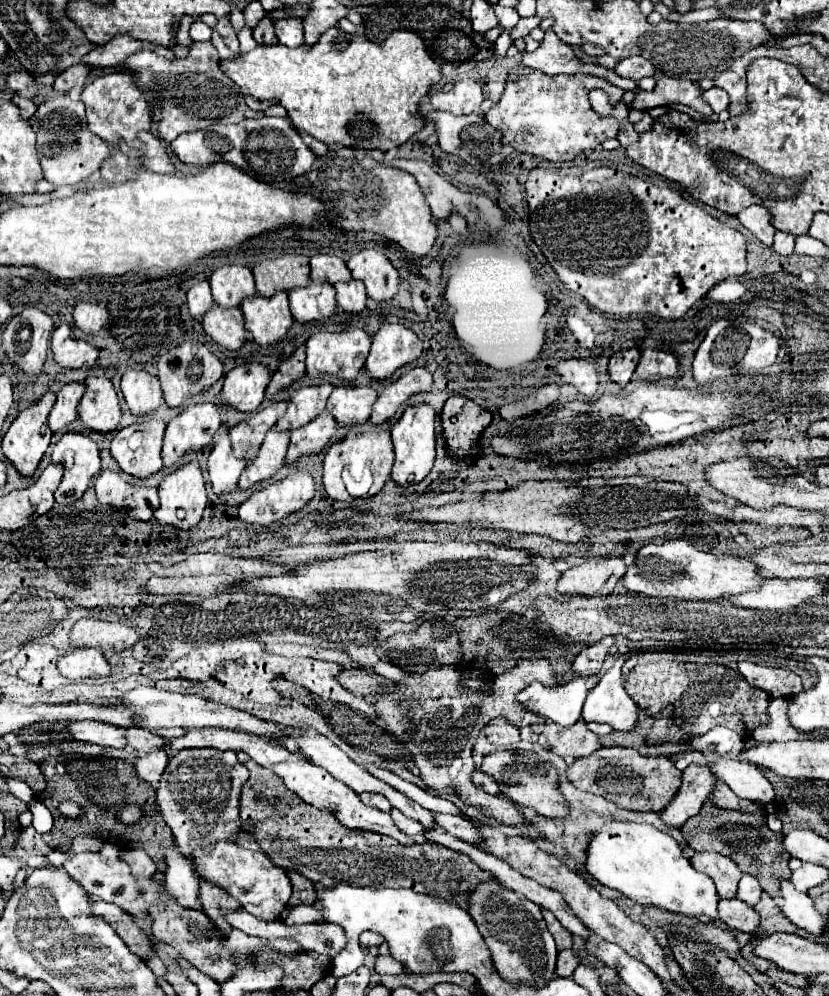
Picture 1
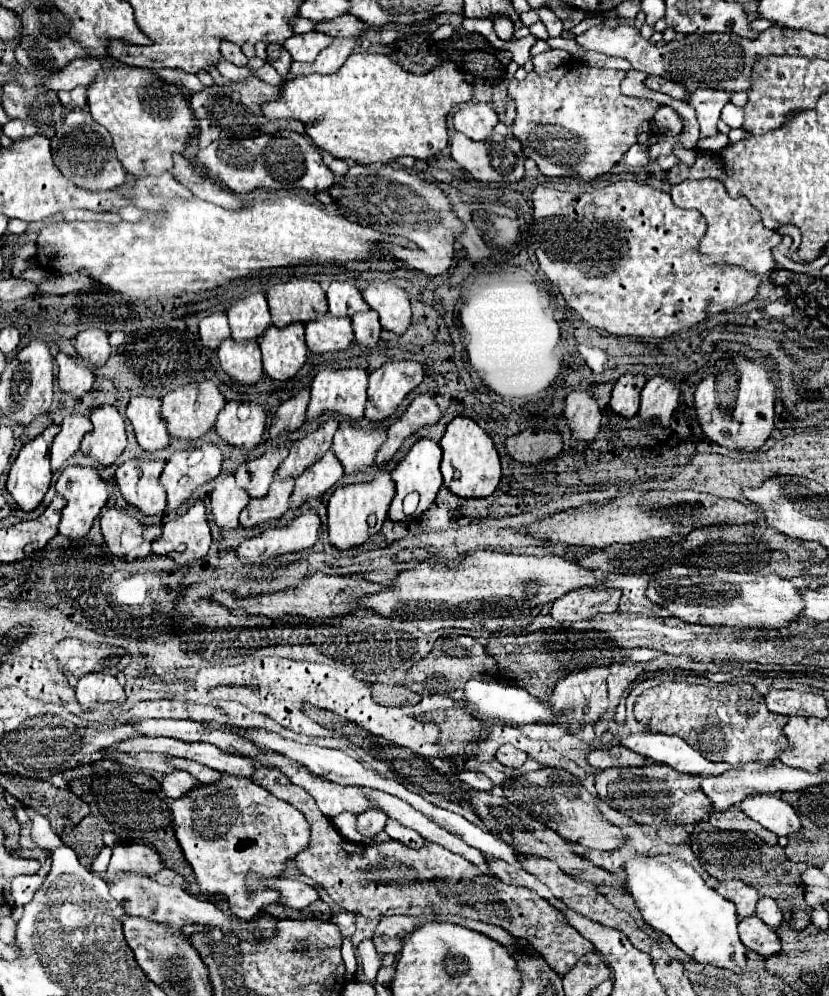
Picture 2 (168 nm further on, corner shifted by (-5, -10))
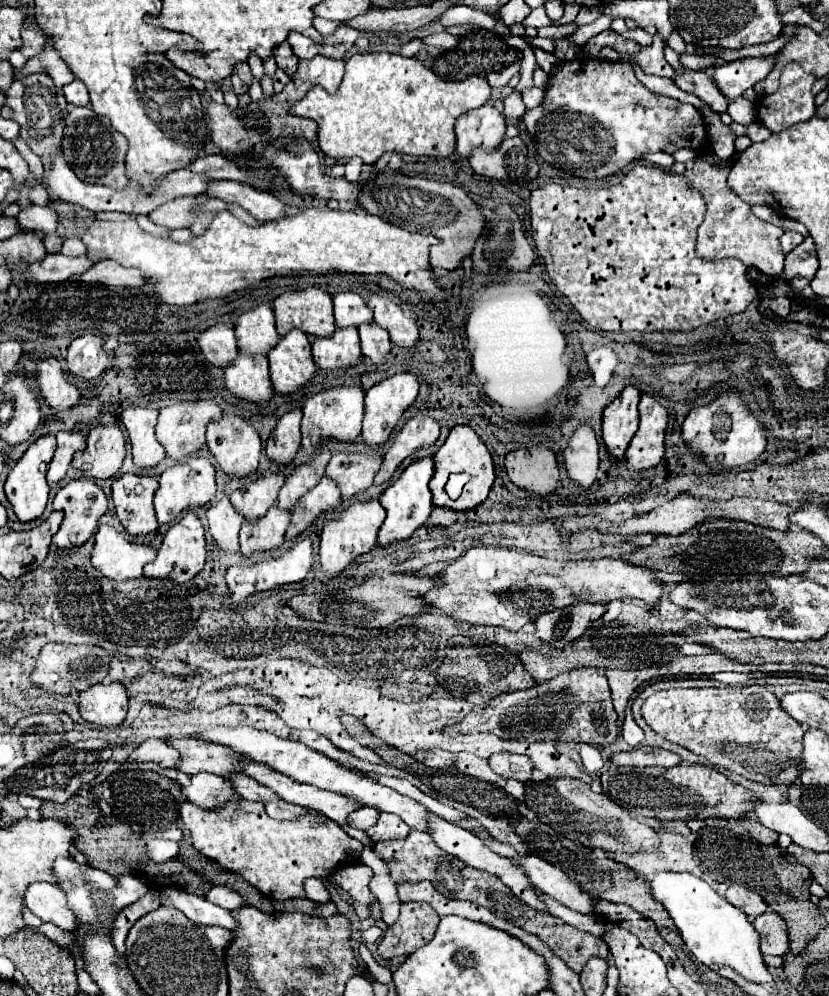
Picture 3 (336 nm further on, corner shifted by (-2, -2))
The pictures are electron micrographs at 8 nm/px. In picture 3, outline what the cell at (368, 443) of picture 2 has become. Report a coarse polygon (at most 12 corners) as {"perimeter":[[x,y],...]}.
{"perimeter":[[341,452],[331,458],[331,478],[341,498],[373,486],[383,456]]}

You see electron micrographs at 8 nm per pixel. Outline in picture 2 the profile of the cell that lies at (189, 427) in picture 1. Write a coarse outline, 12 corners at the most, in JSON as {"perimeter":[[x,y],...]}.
{"perimeter":[[222,448],[174,450],[162,472],[168,510],[218,476]]}

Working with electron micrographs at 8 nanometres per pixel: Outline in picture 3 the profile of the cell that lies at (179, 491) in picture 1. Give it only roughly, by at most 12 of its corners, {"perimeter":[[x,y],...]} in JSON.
{"perimeter":[[195,512],[169,528],[145,578],[185,584],[205,566]]}

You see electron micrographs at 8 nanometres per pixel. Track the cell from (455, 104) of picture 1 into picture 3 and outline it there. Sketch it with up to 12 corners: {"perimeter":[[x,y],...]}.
{"perimeter":[[491,104],[457,120],[457,154],[493,152],[505,118]]}

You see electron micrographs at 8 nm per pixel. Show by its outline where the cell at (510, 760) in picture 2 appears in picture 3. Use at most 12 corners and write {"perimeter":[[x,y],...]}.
{"perimeter":[[499,752],[489,766],[505,780],[529,782],[533,762],[527,756]]}

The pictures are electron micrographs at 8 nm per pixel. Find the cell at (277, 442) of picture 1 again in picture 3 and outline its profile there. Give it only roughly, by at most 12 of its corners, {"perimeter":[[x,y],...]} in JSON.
{"perimeter":[[277,506],[257,524],[243,524],[241,554],[279,548],[291,514]]}

